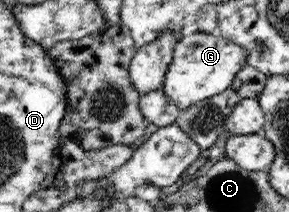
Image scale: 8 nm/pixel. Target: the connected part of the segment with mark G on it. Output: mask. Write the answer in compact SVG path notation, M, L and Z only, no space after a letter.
M195 32L189 36L180 35L177 40L176 47L173 52L172 64L168 67L168 72L165 74L162 91L179 109L187 109L191 105L195 105L197 101L209 99L213 95L223 93L231 82L235 79L235 74L248 63L248 50L244 46L237 45L229 38L224 38L217 32L203 33Z

